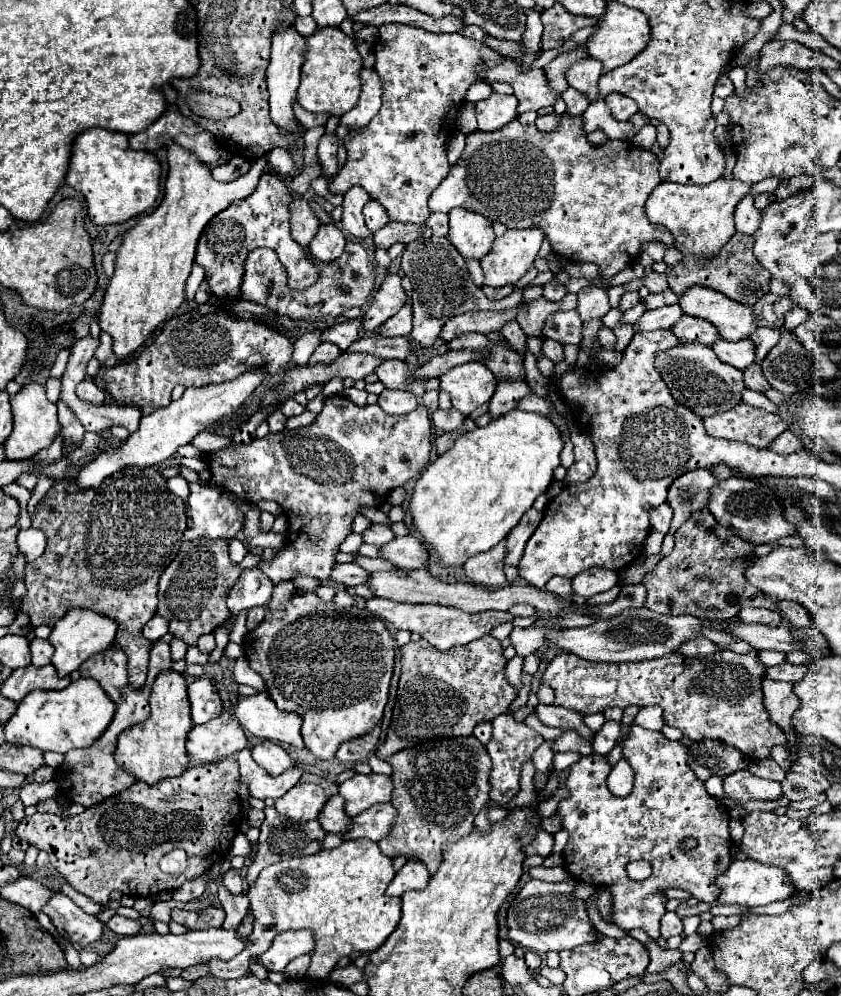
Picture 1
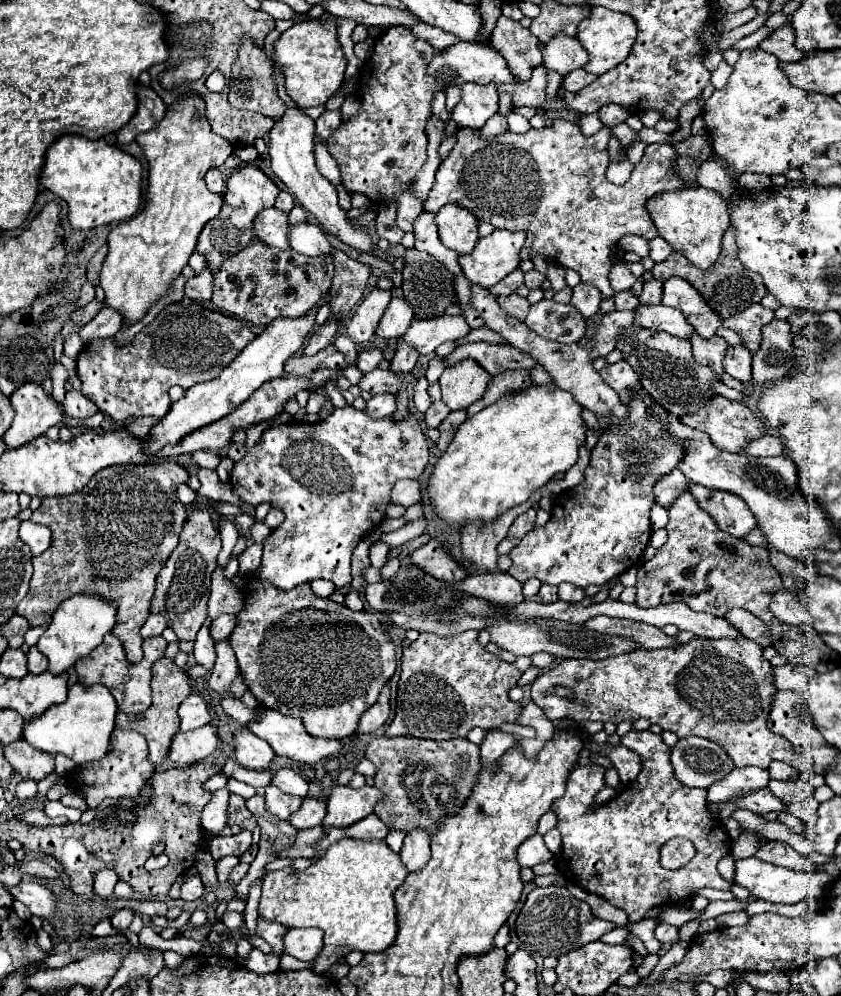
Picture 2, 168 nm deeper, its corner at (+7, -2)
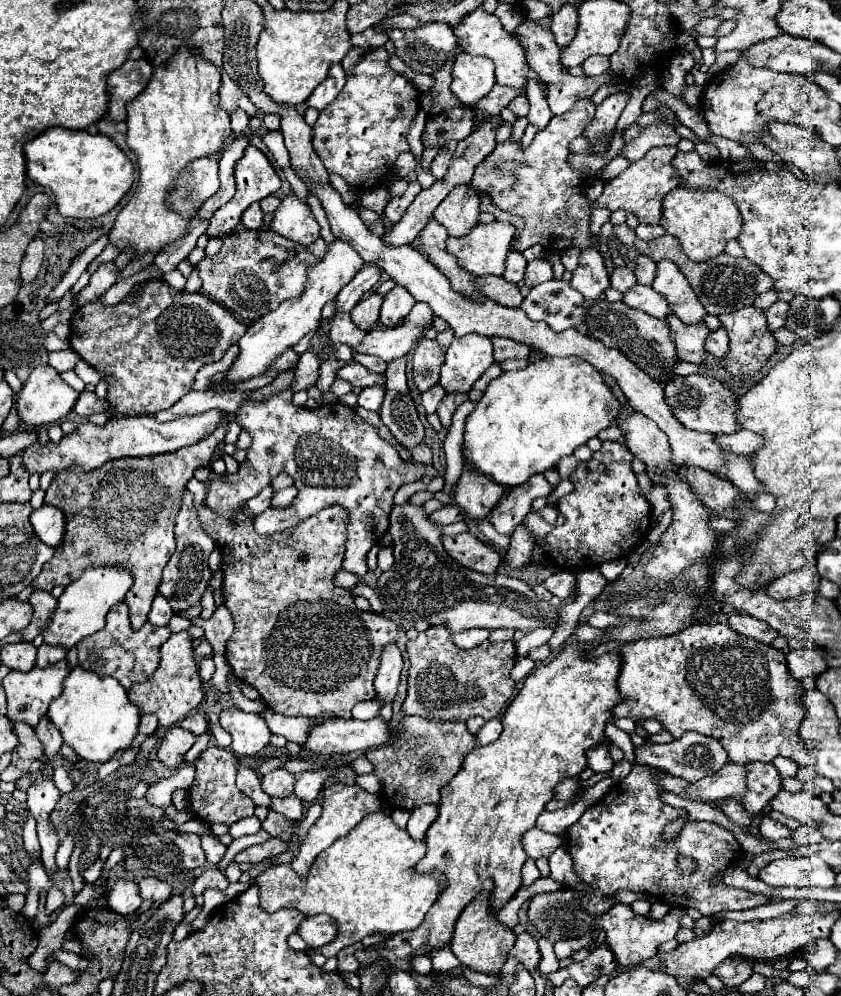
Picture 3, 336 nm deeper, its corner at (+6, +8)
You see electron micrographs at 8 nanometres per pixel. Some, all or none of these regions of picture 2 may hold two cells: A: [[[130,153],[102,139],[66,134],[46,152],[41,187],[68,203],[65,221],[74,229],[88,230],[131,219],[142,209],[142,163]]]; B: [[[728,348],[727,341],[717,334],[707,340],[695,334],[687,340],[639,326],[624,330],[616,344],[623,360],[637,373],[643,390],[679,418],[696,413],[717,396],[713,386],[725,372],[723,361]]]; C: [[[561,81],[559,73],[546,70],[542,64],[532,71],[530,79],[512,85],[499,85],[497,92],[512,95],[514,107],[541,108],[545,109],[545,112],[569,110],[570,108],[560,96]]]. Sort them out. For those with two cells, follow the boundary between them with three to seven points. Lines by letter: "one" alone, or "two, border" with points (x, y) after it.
A: one
B: two, border (690, 340), (689, 343), (694, 358), (701, 364), (709, 365), (720, 375)
C: two, border (547, 70), (545, 90), (551, 96), (559, 95)

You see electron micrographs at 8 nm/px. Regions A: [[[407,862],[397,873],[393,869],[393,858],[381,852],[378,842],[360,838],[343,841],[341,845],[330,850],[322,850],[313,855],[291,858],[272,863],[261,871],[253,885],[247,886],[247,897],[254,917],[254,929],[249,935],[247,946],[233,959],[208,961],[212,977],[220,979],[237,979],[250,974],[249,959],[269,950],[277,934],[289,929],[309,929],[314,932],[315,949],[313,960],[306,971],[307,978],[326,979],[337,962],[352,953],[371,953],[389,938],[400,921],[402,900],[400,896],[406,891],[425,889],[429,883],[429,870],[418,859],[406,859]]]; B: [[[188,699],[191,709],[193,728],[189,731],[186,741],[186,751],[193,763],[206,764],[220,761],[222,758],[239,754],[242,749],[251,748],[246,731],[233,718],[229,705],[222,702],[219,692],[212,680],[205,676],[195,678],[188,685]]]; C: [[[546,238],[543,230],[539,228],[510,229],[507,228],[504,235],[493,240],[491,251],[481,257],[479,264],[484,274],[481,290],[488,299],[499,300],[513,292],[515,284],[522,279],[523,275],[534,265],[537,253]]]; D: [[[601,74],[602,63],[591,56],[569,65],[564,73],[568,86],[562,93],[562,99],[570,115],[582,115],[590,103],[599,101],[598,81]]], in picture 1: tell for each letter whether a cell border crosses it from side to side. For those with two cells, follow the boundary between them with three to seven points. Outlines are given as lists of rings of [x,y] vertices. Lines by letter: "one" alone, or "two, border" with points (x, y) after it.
A: two, border (396, 873), (386, 887), (386, 892), (399, 898)
B: two, border (225, 704), (217, 716), (194, 726)
C: two, border (514, 285), (508, 283), (499, 287), (487, 284), (483, 286)
D: two, border (568, 86), (573, 86), (580, 90), (590, 102)

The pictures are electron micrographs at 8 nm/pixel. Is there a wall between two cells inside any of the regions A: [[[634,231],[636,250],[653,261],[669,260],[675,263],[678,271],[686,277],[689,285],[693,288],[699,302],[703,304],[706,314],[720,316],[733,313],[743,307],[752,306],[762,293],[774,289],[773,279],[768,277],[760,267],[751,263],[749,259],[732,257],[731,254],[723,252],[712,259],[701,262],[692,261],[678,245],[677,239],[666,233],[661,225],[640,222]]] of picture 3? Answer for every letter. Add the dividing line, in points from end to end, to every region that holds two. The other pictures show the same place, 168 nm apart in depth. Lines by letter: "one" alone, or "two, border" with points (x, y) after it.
A: two, border (665, 234), (648, 240), (636, 238)

